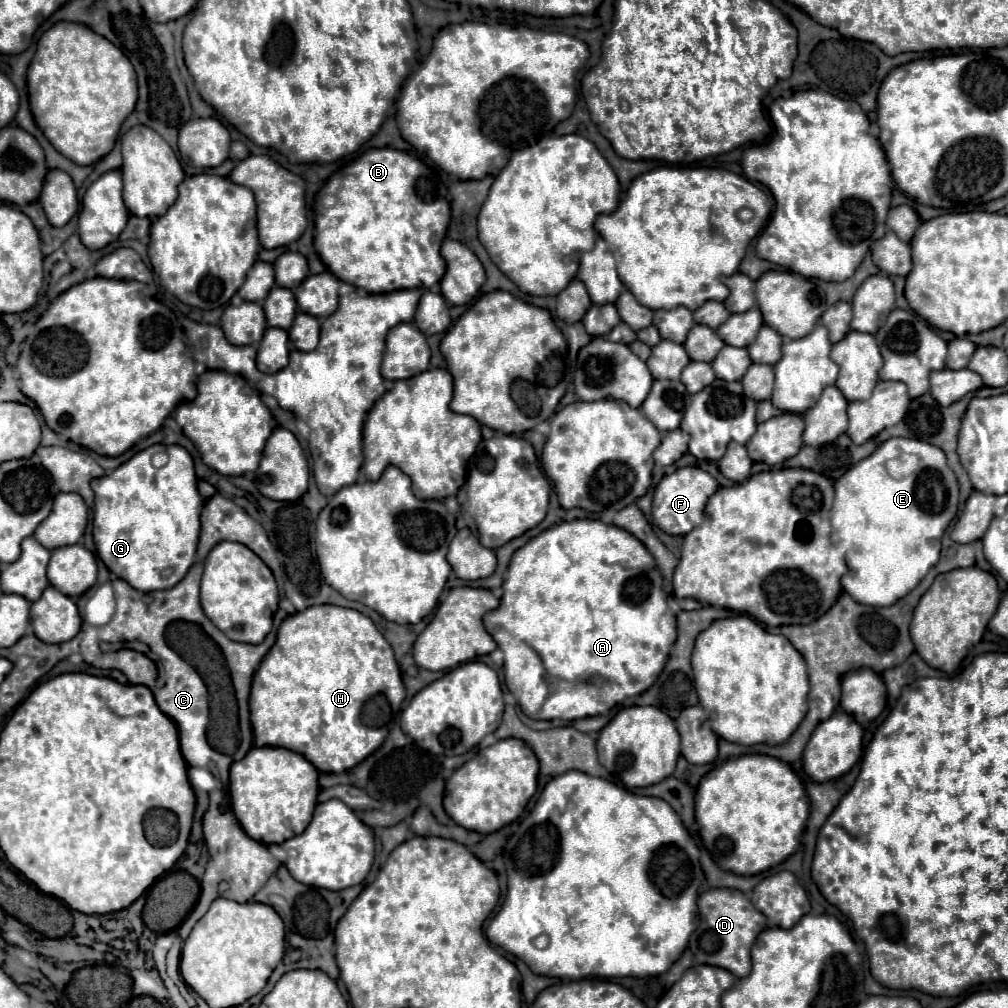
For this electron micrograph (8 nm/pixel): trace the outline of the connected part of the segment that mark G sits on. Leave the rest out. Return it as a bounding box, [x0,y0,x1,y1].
[91,445,203,591]

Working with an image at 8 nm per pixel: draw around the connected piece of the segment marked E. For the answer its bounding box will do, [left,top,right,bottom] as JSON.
[831,437,959,607]

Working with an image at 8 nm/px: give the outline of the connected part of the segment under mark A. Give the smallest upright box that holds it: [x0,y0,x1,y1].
[483,519,677,722]

